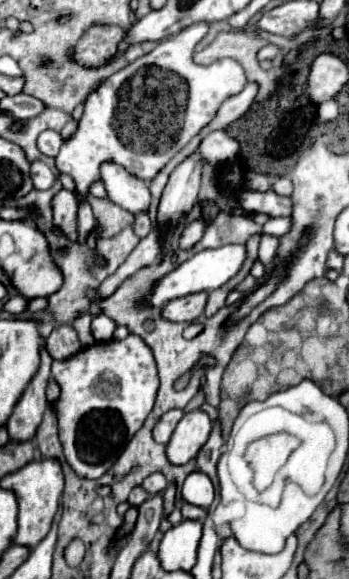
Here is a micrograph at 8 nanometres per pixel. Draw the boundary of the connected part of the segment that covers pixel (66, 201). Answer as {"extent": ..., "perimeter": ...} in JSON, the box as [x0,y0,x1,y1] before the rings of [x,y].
{"extent":[52,189,78,241],"perimeter":[[[60,189],[54,199],[52,199],[52,213],[54,213],[54,225],[58,225],[64,235],[70,241],[78,239],[76,231],[76,211],[78,211],[78,201],[72,191]]]}

